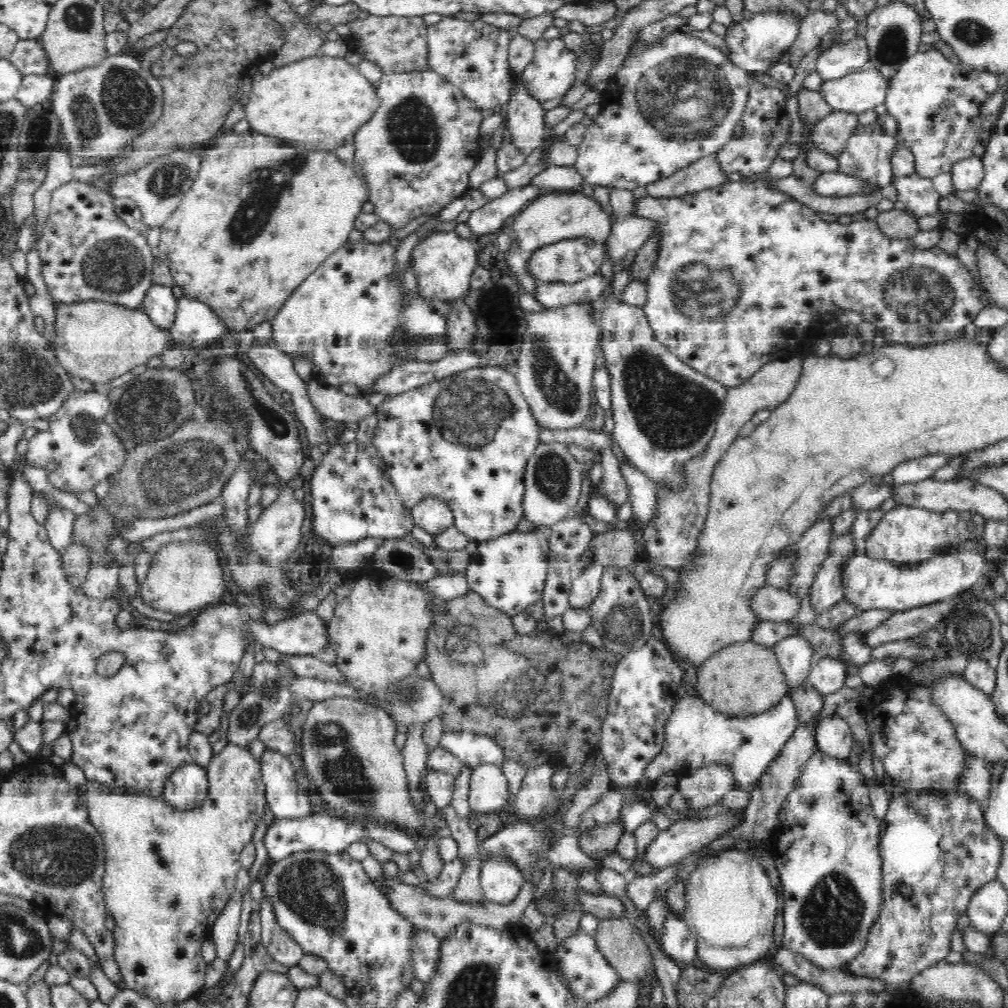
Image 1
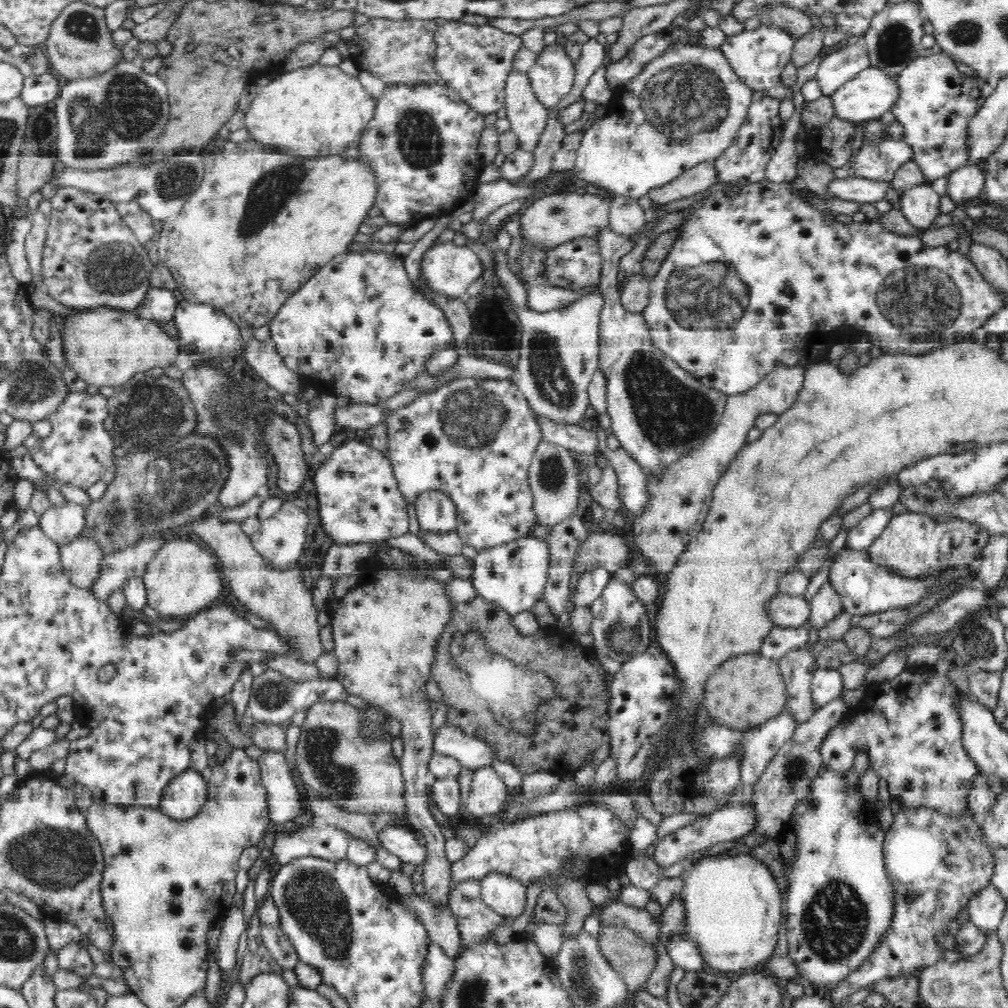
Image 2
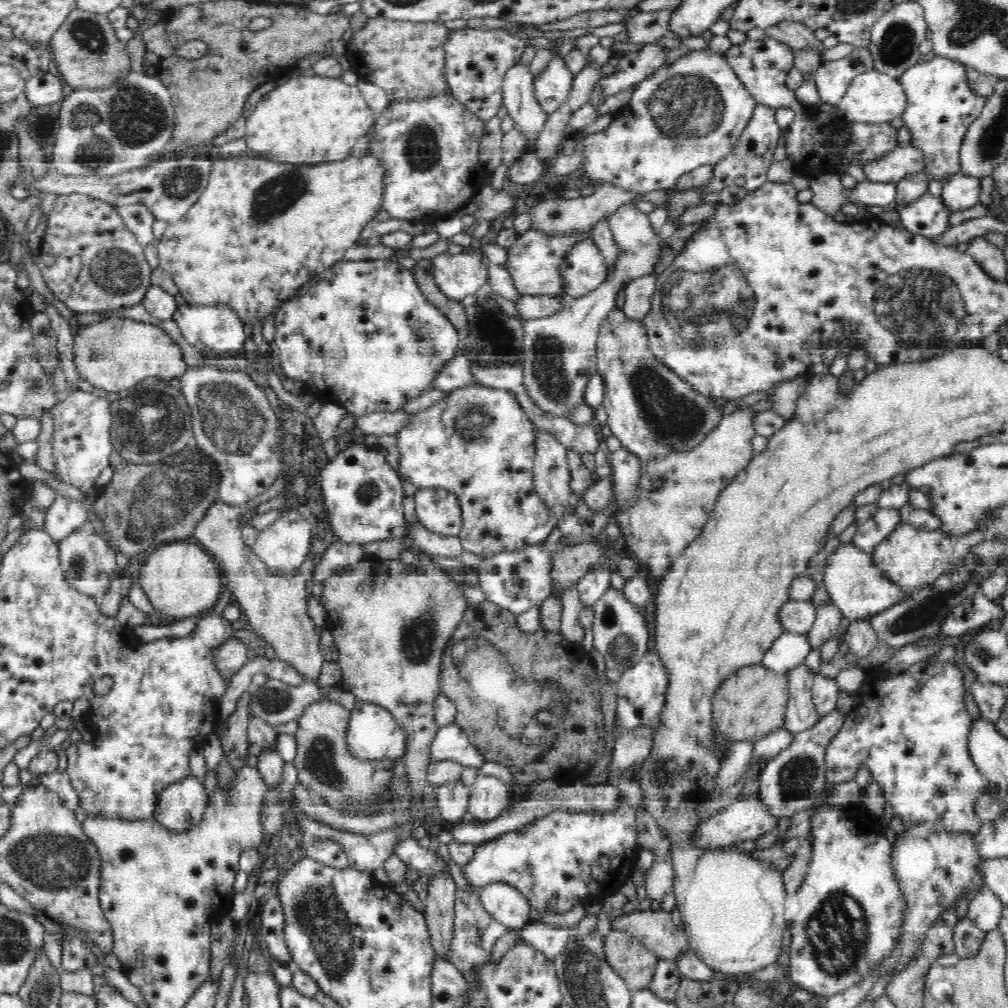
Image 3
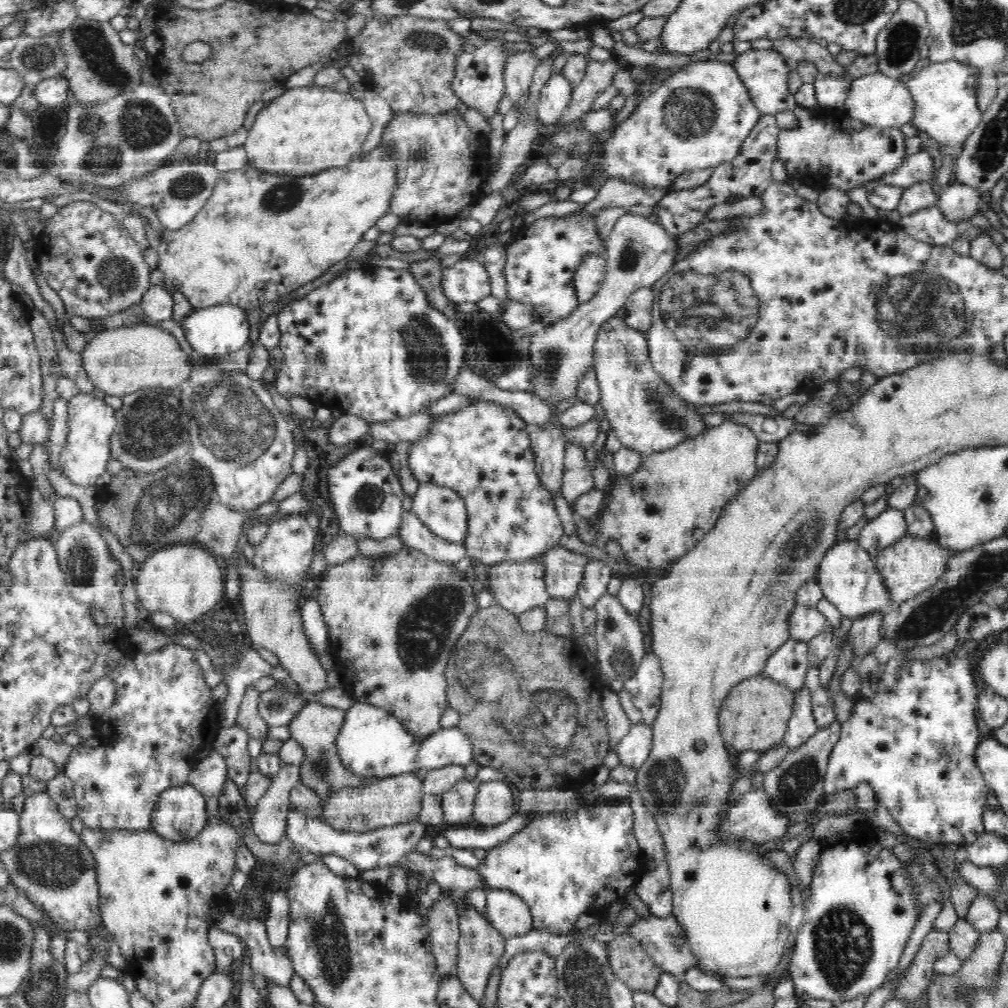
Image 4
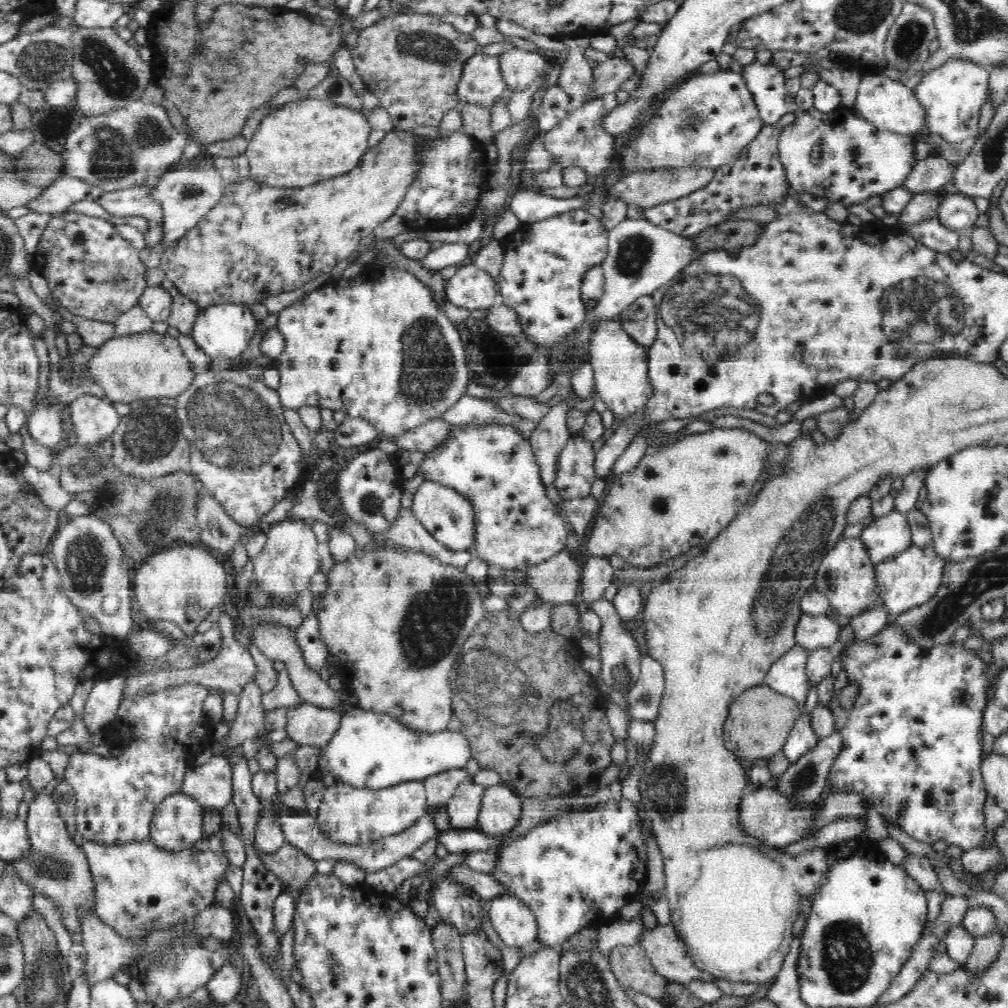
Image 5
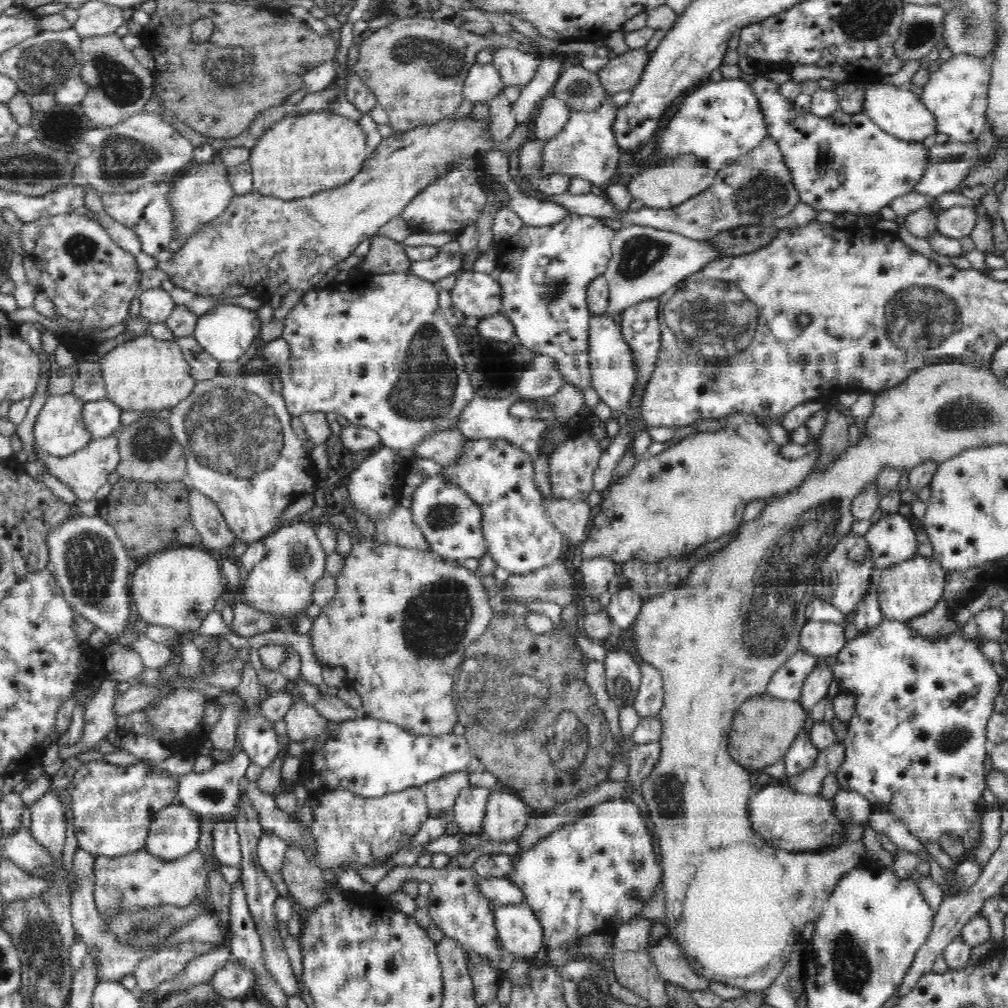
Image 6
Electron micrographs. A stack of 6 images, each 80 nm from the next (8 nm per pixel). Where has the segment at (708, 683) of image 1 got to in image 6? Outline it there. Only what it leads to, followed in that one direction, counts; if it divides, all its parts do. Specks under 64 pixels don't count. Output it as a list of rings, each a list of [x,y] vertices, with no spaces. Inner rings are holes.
[[[768,694],[756,695],[754,700],[746,699],[733,713],[727,752],[736,764],[754,770],[768,764],[772,766],[776,760],[780,761],[784,754],[788,754],[798,735],[804,731],[807,718],[806,710],[798,701],[778,700],[770,698]]]

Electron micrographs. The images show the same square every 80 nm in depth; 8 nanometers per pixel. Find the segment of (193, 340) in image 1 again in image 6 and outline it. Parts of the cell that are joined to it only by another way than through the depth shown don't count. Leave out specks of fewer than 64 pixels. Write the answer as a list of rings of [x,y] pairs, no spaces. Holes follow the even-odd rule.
[[[236,303],[222,304],[208,310],[208,313],[198,318],[193,337],[216,360],[233,361],[238,360],[242,352],[250,348],[252,340],[258,336],[261,324],[255,306],[246,309]]]

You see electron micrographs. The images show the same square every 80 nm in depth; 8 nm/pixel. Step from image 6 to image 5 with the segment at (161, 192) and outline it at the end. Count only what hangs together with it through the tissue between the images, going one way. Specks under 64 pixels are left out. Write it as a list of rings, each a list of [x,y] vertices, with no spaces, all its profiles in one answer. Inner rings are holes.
[[[74,179],[74,202],[80,200],[97,201],[109,214],[114,216],[143,216],[149,221],[149,231],[144,234],[148,249],[161,244],[166,234],[163,226],[163,209],[150,193],[148,183],[130,187],[124,191],[103,191],[82,179]]]

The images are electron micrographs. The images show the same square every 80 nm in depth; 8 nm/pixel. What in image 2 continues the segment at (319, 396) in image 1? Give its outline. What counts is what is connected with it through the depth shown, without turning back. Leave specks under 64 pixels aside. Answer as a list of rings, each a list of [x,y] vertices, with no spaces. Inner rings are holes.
[[[345,404],[335,410],[334,418],[338,426],[348,426],[357,430],[383,424],[388,409],[372,404]]]

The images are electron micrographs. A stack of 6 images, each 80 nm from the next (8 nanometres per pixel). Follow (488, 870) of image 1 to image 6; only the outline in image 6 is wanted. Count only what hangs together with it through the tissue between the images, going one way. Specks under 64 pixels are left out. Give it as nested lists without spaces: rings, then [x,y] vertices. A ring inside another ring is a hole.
[[[506,903],[494,909],[497,936],[504,949],[530,961],[546,948],[542,925],[528,904]]]

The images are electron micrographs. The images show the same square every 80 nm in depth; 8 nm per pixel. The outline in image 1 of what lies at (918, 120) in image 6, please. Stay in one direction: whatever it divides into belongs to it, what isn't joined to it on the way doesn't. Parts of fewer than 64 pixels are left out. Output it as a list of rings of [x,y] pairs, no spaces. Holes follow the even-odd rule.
[[[870,66],[846,76],[822,81],[819,93],[834,108],[845,114],[866,117],[869,108],[885,102],[890,91],[890,78]]]

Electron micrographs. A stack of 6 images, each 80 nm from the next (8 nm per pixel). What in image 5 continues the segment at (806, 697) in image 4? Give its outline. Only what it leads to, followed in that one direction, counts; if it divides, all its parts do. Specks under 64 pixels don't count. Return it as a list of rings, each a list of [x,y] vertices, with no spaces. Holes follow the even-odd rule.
[[[802,706],[801,714],[801,718],[798,719],[792,734],[786,740],[785,747],[783,748],[784,755],[786,755],[786,759],[790,761],[790,764],[800,760],[808,750],[812,750],[818,744],[819,740],[812,729],[811,714],[804,710],[804,706]]]

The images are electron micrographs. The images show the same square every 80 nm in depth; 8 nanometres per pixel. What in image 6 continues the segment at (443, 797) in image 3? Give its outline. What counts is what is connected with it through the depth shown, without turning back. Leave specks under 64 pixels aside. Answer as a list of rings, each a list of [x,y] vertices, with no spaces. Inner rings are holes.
[[[468,786],[464,788],[454,806],[450,808],[449,814],[452,817],[454,831],[472,835],[482,836],[483,818],[486,812],[486,804],[492,792],[500,792],[499,787],[485,788]]]

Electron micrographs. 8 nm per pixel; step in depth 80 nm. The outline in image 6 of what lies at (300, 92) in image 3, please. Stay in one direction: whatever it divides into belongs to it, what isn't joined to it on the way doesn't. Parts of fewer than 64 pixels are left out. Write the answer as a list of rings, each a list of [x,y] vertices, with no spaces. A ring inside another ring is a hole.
[[[314,111],[294,115],[290,113],[272,124],[250,151],[249,163],[252,169],[253,189],[260,195],[272,194],[276,198],[291,201],[302,199],[320,191],[335,189],[336,186],[354,178],[364,166],[366,158],[366,133],[358,122],[338,113]]]

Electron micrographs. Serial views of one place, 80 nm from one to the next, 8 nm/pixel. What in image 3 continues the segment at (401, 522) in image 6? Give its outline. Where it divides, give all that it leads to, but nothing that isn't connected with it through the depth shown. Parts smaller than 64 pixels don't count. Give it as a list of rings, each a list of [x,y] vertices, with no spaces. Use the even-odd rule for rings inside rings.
[[[418,520],[408,525],[406,536],[411,536],[417,546],[428,556],[438,556],[444,558],[456,558],[461,556],[463,546],[459,538],[439,535],[438,533],[428,530]]]

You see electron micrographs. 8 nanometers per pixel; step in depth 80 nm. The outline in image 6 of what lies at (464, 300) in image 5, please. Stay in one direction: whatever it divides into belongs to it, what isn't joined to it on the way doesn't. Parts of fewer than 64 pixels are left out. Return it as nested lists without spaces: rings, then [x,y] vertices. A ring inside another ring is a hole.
[[[460,271],[448,296],[456,310],[466,317],[477,317],[479,321],[502,311],[502,287],[494,275]]]

